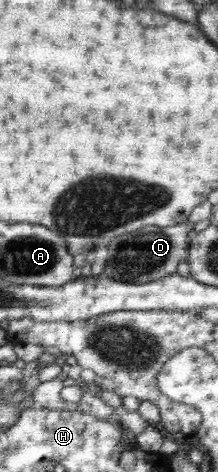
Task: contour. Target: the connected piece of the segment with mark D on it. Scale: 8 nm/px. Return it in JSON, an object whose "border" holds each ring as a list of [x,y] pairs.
{"border":[[[188,221],[169,227],[142,227],[137,231],[126,233],[109,240],[109,254],[102,274],[104,277],[130,284],[146,284],[170,274],[178,274],[176,270],[180,260],[187,260],[189,255],[188,232],[194,224]]]}

